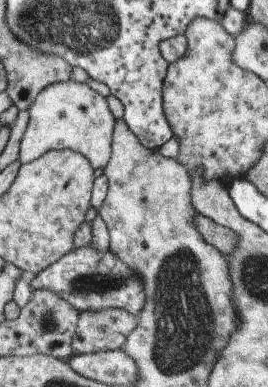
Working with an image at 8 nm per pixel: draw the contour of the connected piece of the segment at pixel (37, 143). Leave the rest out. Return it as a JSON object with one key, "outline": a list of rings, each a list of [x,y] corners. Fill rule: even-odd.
{"outline":[[[70,80],[54,83],[38,93],[34,104],[27,110],[29,123],[19,146],[21,164],[41,157],[48,151],[73,150],[85,156],[94,170],[105,168],[111,157],[115,118],[110,99],[98,94],[87,84]]]}

